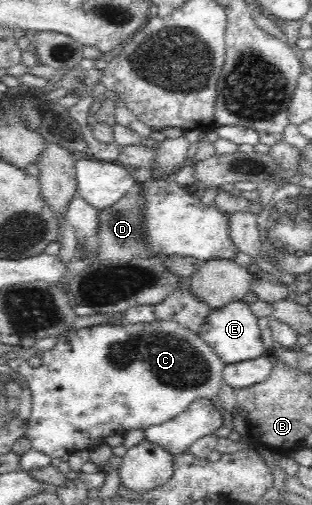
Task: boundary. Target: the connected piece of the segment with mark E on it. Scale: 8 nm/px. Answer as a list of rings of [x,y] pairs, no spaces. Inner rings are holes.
[[[233,301],[209,315],[208,321],[201,327],[198,336],[215,350],[223,364],[241,363],[267,355],[263,346],[258,319],[253,315],[250,305],[243,301]]]

